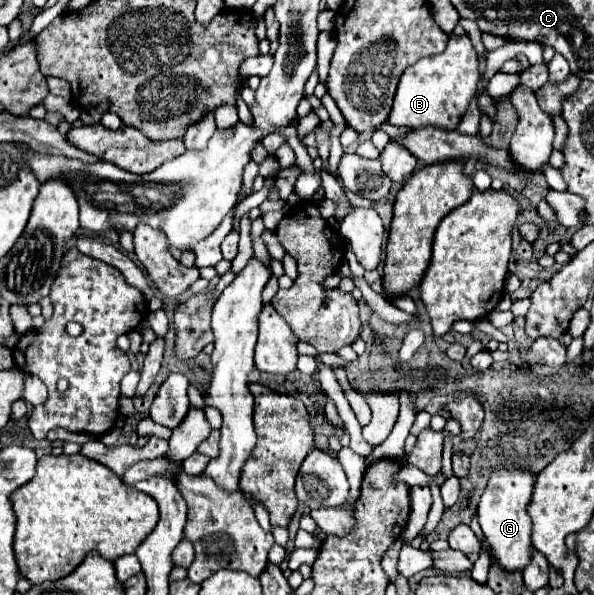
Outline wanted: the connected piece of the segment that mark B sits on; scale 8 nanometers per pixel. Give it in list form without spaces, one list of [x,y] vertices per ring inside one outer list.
[[[452,34],[448,46],[438,56],[420,58],[416,64],[404,70],[396,96],[394,106],[388,116],[388,124],[392,126],[406,126],[406,128],[420,128],[420,126],[440,126],[444,130],[454,130],[468,104],[476,92],[478,84],[478,58],[472,48],[468,36]]]

